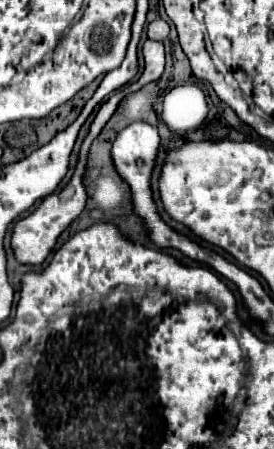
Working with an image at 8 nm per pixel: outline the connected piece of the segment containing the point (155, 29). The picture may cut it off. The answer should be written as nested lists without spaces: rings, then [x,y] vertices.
[[[158,18],[158,20],[148,24],[148,38],[150,40],[166,40],[168,32],[170,32],[170,26],[162,18]]]

